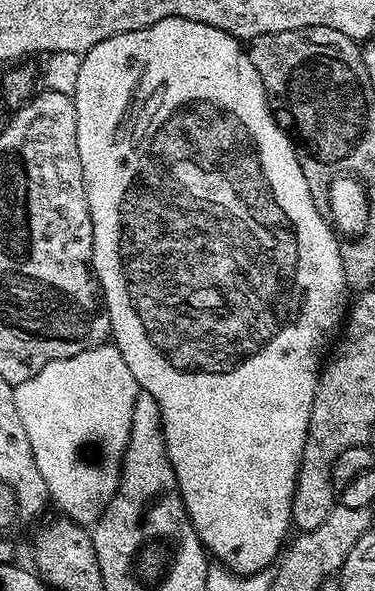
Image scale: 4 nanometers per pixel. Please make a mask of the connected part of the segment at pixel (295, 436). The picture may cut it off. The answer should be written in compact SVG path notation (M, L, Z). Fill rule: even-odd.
M178 17L163 19L146 29L134 29L130 33L118 33L98 45L94 45L94 49L84 52L78 69L78 89L74 98L76 116L78 117L78 157L82 157L82 177L86 185L86 197L90 205L90 217L94 229L92 270L96 272L96 281L100 285L104 307L108 310L110 317L111 342L122 353L122 361L126 361L130 373L134 373L137 388L140 391L150 393L150 397L154 397L154 401L158 401L158 409L162 413L166 449L170 453L170 465L174 469L174 477L178 481L178 489L182 493L182 501L188 514L188 520L192 522L192 528L195 529L198 537L204 543L204 550L215 562L224 564L229 571L234 571L238 575L253 575L255 571L269 568L277 560L286 540L289 538L288 531L290 532L292 527L292 498L296 492L296 474L302 457L302 445L306 445L306 429L310 425L310 409L314 405L314 393L320 380L322 360L329 350L330 344L337 338L338 328L342 323L341 316L340 319L336 316L340 311L340 306L344 303L344 291L346 292L344 274L342 273L342 257L340 256L341 240L338 238L333 224L323 215L324 220L320 216L319 209L316 208L317 196L313 195L310 185L302 173L302 165L298 165L298 157L292 140L277 125L276 118L273 117L272 111L268 107L268 95L264 91L262 77L258 77L258 69L254 69L241 40L234 38L230 33L226 33L222 29L214 29L214 25L206 25L202 21L190 21Z

